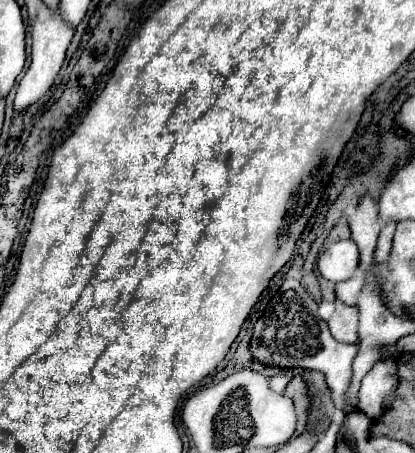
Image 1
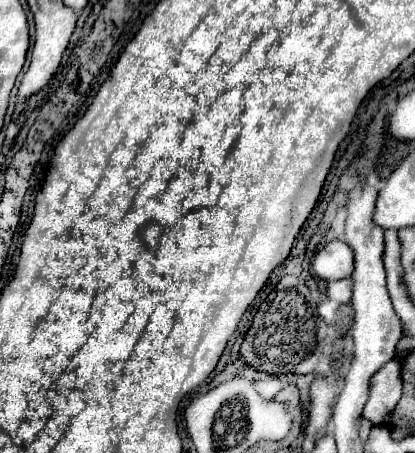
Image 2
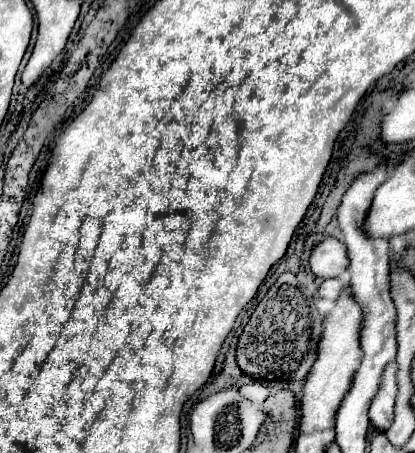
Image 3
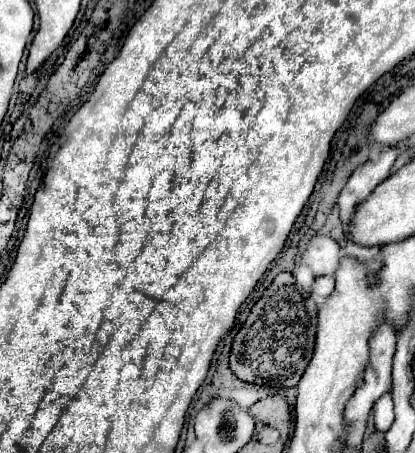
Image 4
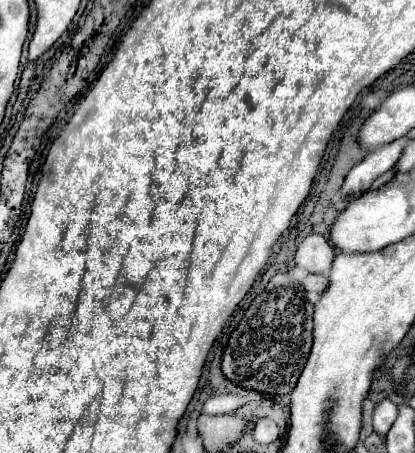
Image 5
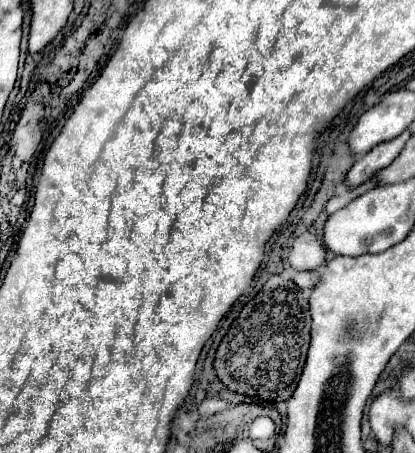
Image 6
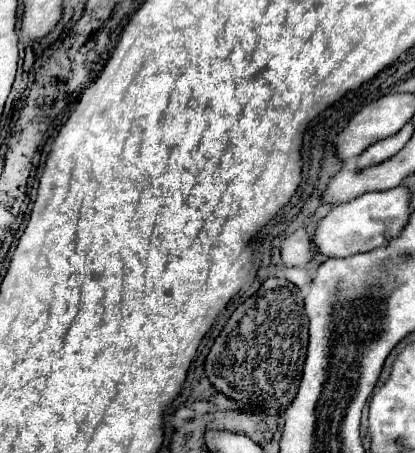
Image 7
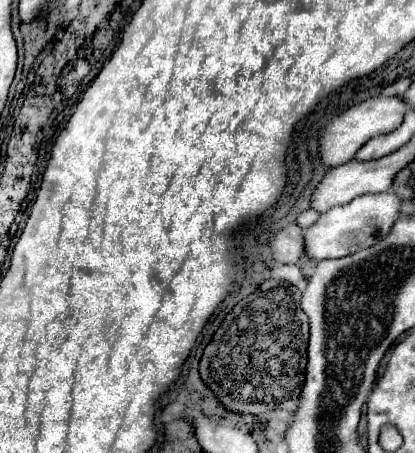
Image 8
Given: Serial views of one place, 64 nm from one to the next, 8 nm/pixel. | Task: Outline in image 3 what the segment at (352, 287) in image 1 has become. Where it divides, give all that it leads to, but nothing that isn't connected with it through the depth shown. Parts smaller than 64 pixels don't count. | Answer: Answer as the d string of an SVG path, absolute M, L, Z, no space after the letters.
M340 278L322 280L322 284L320 284L320 288L318 288L318 296L328 298L328 300L336 300L336 296L340 294L340 284L344 284Z

